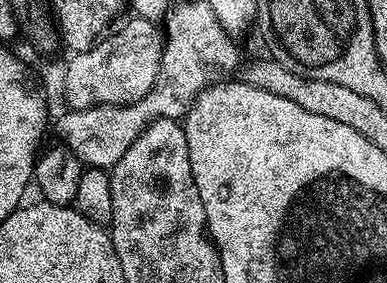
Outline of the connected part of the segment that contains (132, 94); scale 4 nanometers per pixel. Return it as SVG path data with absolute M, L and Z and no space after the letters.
M128 17L128 20L124 24L122 23L111 33L105 34L90 50L73 54L72 60L67 61L64 68L64 102L71 110L81 111L83 107L97 107L103 103L113 103L124 107L128 103L138 102L142 97L146 97L146 93L150 93L150 89L158 77L165 38L161 28L149 19Z

